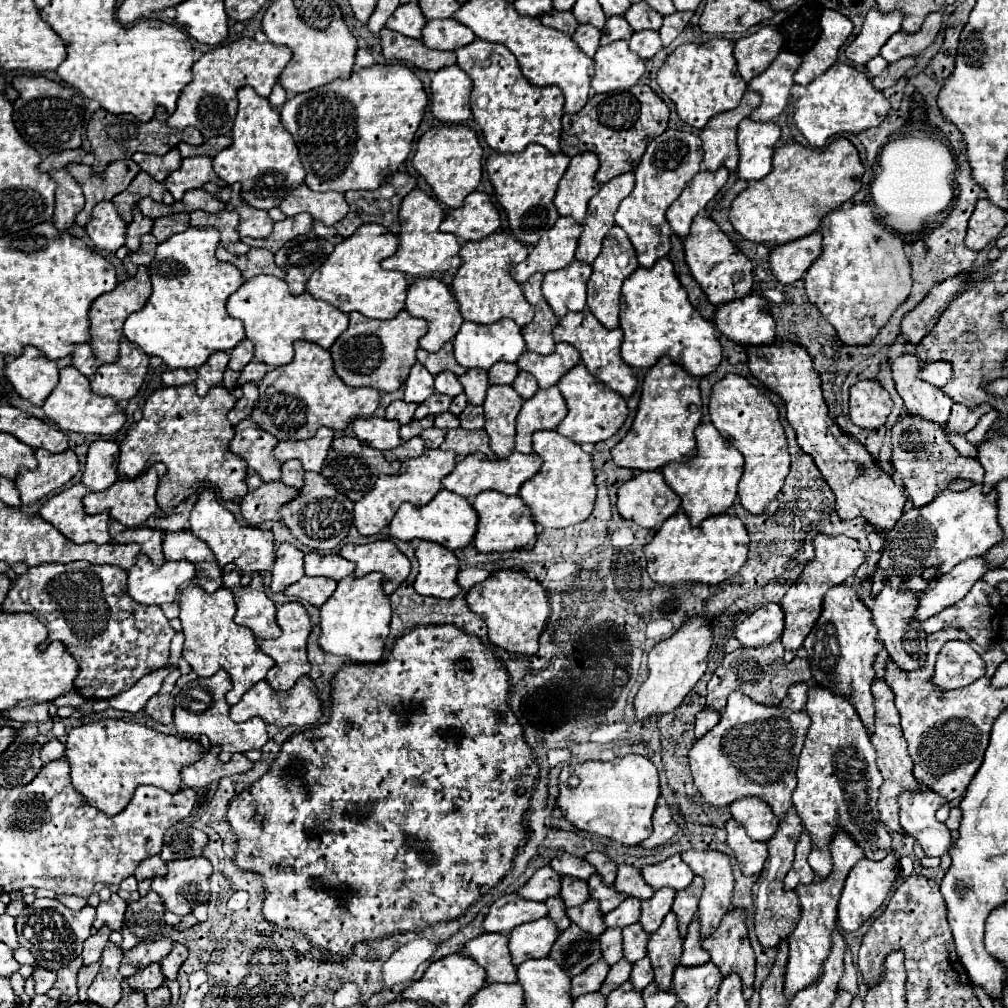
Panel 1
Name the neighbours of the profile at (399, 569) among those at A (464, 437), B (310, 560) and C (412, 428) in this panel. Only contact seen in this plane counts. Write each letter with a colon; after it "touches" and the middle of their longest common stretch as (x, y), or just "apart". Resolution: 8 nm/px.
A: apart
B: touches (349, 560)
C: apart

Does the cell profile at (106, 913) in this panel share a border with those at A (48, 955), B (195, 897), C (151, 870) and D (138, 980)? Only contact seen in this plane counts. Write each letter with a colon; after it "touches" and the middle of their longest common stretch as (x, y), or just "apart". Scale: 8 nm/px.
A: touches (94, 917)
B: apart
C: apart
D: apart

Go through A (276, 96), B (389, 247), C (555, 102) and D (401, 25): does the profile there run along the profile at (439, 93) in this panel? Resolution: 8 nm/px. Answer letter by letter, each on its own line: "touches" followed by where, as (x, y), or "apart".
A: apart
B: apart
C: touches (471, 87)
D: apart

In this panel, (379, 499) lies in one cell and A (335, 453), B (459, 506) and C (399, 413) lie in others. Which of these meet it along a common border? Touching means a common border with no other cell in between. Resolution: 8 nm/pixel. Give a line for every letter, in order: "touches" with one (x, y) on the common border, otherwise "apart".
A: touches (377, 479)
B: touches (413, 504)
C: apart

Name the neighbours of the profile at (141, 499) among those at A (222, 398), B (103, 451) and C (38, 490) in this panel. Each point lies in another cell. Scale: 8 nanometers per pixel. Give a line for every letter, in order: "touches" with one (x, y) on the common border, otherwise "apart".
A: touches (158, 480)
B: touches (104, 488)
C: apart

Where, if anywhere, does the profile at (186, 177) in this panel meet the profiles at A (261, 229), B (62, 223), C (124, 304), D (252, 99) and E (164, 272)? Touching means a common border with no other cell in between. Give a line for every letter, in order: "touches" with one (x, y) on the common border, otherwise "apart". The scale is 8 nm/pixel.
A: apart
B: apart
C: apart
D: touches (217, 174)
E: apart

